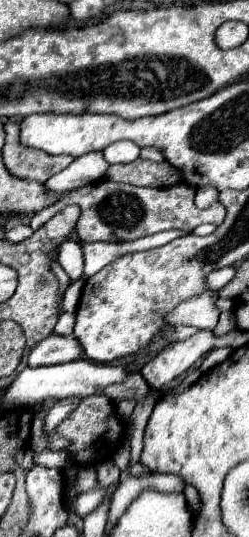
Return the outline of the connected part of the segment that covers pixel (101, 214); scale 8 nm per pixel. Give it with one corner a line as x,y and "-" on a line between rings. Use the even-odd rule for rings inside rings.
99,180
95,184
87,184
87,186
69,190
55,204
35,212
35,216
31,220
31,228
33,230
41,228
43,222
47,222
53,214
57,214
67,204
77,204
81,208
77,232
79,232
81,240
89,240
89,242
137,240
137,238
143,238
143,236
149,236
149,234
161,232
161,230
169,230
169,228
193,230
205,222
219,226
225,220
225,208
221,202
215,202
215,206
199,210
195,206
193,198
195,198
195,188
185,182
169,186
169,188
137,188
131,184

